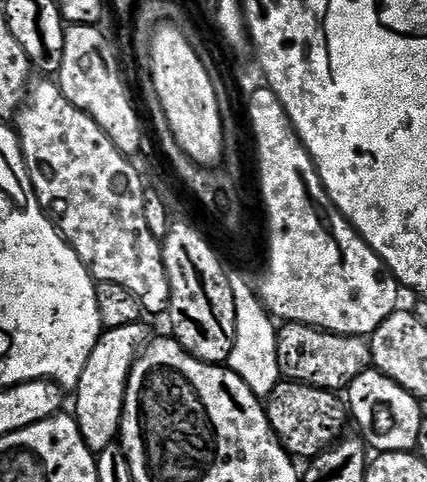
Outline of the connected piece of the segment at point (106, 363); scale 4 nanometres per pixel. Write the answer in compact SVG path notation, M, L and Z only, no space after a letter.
M140 322L133 326L106 329L99 337L97 346L93 346L89 362L85 362L85 370L81 370L79 384L73 389L73 415L81 430L81 436L93 453L105 451L110 444L120 439L129 374L133 370L135 359L149 343L145 325L146 323Z

